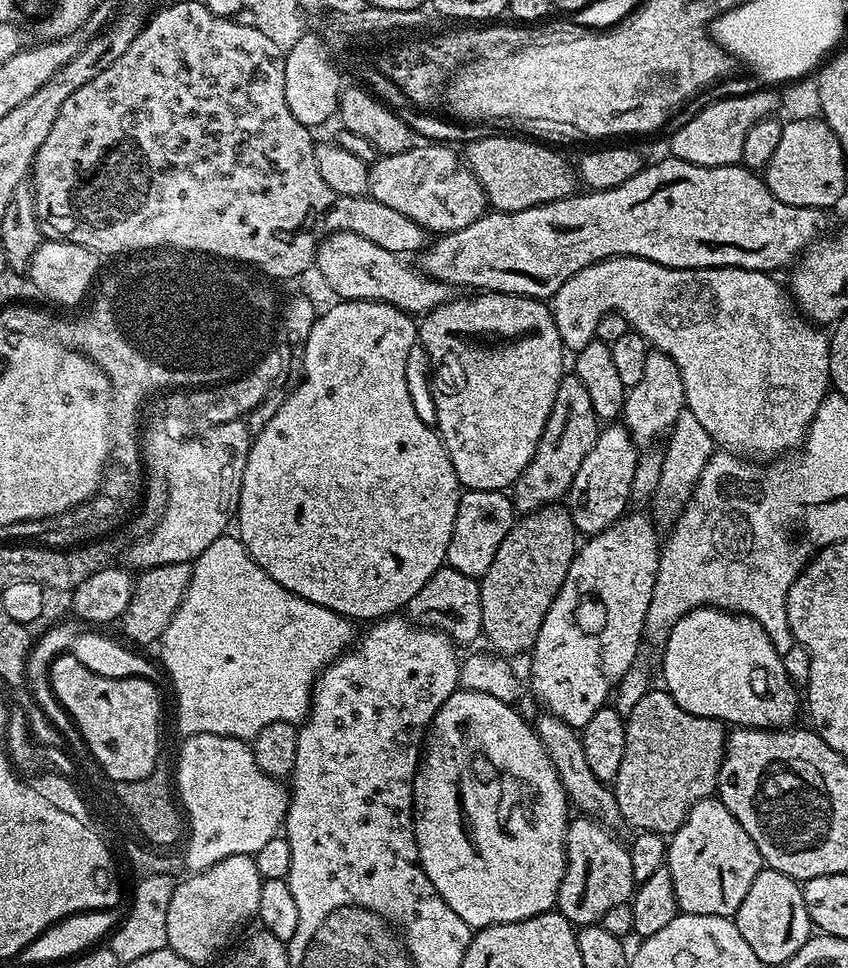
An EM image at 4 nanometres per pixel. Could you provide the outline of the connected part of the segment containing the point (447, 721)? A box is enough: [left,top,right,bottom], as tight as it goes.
[412,687,570,930]

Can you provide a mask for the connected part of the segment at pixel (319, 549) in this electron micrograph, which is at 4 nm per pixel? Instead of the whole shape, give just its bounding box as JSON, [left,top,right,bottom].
[234,300,462,622]

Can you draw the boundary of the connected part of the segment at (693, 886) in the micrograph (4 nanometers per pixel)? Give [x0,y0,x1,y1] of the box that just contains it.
[666,798,762,918]

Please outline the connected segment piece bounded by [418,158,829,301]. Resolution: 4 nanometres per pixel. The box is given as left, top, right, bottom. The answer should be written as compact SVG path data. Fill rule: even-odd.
M667 158L657 164L641 167L634 178L622 182L622 186L607 188L601 192L584 190L579 194L573 194L561 200L551 200L548 204L539 204L533 208L527 208L521 212L497 212L489 210L485 212L478 222L470 222L470 226L462 226L462 230L445 232L437 235L429 243L428 247L418 256L418 267L430 278L441 280L443 284L458 289L462 286L466 290L483 290L485 292L509 292L515 296L532 296L535 300L547 301L578 270L582 270L591 264L597 264L600 260L611 260L613 256L641 256L650 262L658 262L667 268L745 268L746 270L758 270L769 274L779 273L779 268L784 268L788 263L795 261L803 253L809 244L813 243L828 228L829 213L823 208L803 208L802 206L790 206L778 198L768 189L767 184L753 169L745 168L740 164L730 166L698 166L685 160Z

